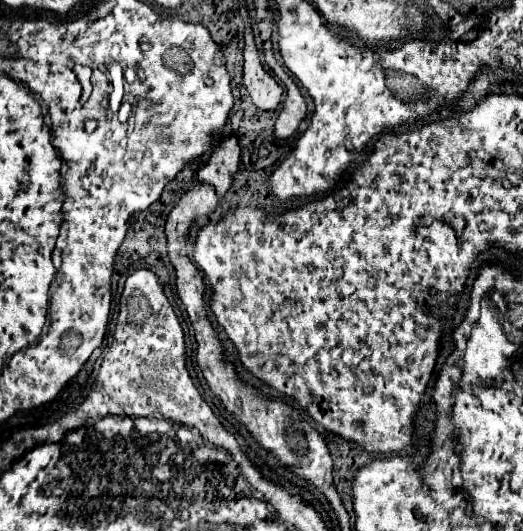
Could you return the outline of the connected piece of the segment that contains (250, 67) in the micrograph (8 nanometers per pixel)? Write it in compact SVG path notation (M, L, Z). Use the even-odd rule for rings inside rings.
M247 28L245 30L245 46L243 46L243 86L247 88L251 100L257 108L277 110L283 88L259 62L261 60L259 60L259 52L253 44L251 28Z

